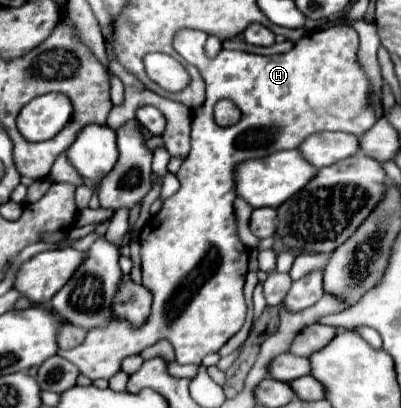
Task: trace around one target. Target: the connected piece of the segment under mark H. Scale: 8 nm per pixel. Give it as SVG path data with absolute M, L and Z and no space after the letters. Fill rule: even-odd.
M329 27L325 31L315 31L311 35L305 35L301 41L295 43L295 47L289 51L289 53L283 53L283 55L253 55L253 53L245 53L245 51L227 51L227 49L221 49L219 55L215 57L207 57L205 55L205 41L207 41L207 35L203 31L197 31L197 29L187 29L187 31L179 31L179 35L175 35L175 51L179 53L187 63L191 65L197 65L205 83L207 83L207 99L205 103L193 111L191 115L191 153L189 157L183 161L179 173L177 173L177 179L181 181L181 189L163 201L163 207L161 211L149 219L149 223L143 227L141 235L139 235L139 241L141 241L141 261L143 261L143 285L151 291L153 295L153 309L151 309L151 315L147 317L147 323L143 323L141 327L131 327L131 323L127 319L113 319L107 327L99 327L99 329L91 329L85 337L85 341L81 345L77 345L75 349L69 349L69 351L63 351L59 349L59 355L63 355L67 361L75 363L77 369L87 375L89 379L109 379L113 377L117 371L121 371L121 361L123 357L127 355L137 355L141 353L145 347L151 347L155 345L159 339L169 339L171 345L175 347L175 357L177 357L177 363L195 363L199 365L203 361L205 355L209 353L217 353L223 343L227 343L227 339L231 335L235 335L235 331L241 329L243 321L245 321L245 299L243 299L243 285L245 285L245 275L247 275L247 257L249 257L249 249L241 243L239 235L237 235L237 219L235 219L235 213L233 213L233 201L237 197L235 193L235 169L239 163L247 161L247 159L257 159L257 157L265 157L265 155L271 155L275 151L283 151L283 149L297 149L309 135L313 133L321 133L321 131L345 131L345 133L353 133L353 135L363 135L369 127L375 125L375 111L373 111L373 93L371 93L371 85L369 85L369 79L363 71L363 67L359 65L357 61L357 49L359 49L359 37L357 37L357 31L353 27ZM219 99L231 99L239 109L241 109L241 119L235 123L235 125L229 125L229 127L219 127L215 121L213 121L213 105L219 101Z

